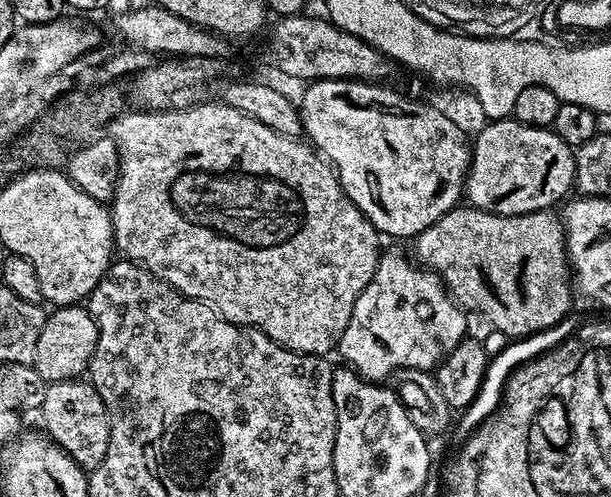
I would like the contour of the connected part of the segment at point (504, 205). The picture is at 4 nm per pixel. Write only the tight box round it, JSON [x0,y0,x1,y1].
[463,117,574,215]

